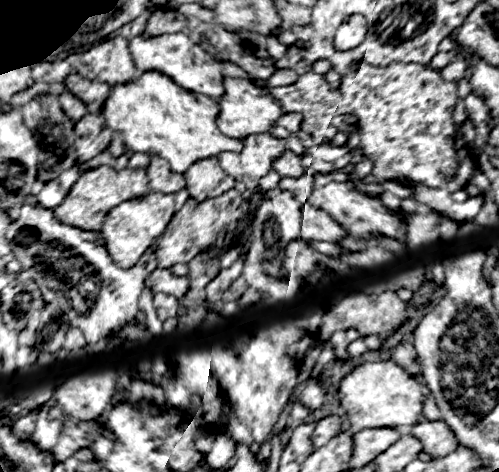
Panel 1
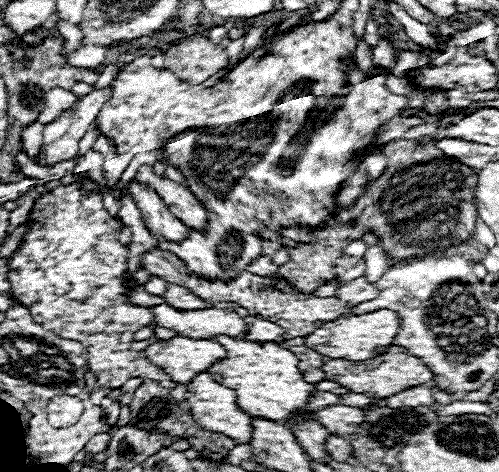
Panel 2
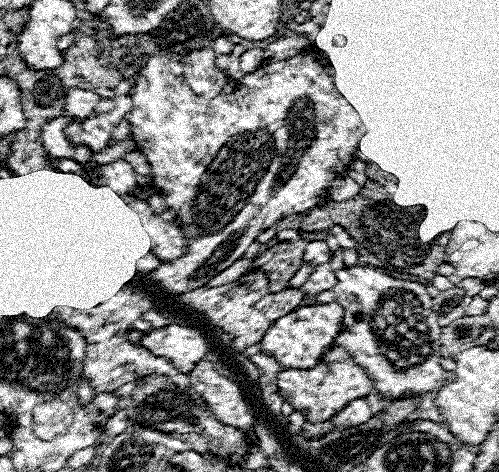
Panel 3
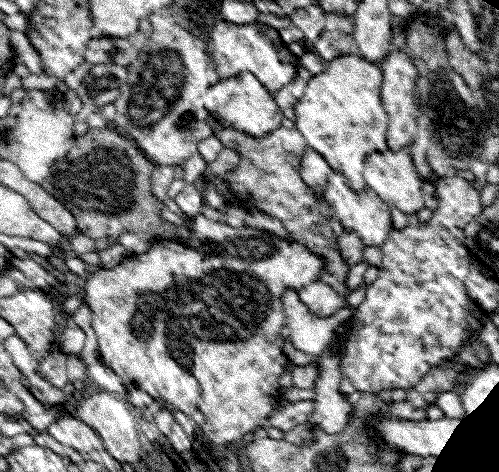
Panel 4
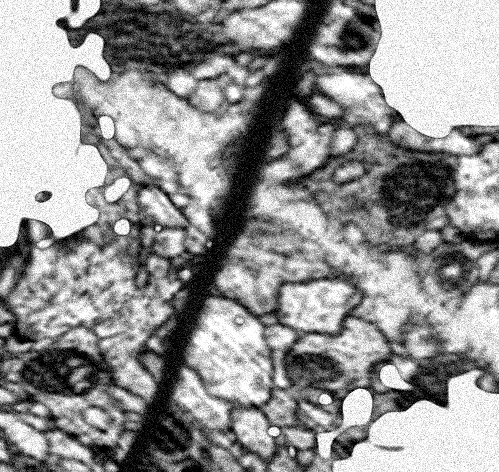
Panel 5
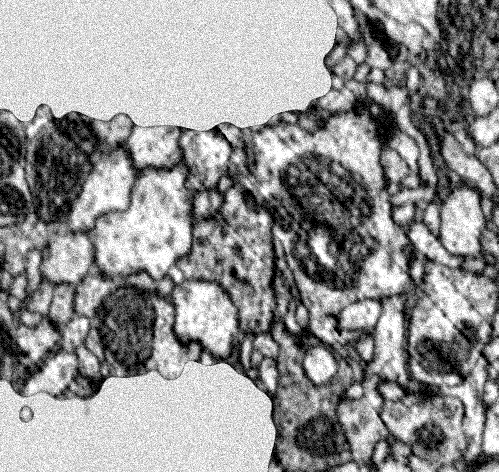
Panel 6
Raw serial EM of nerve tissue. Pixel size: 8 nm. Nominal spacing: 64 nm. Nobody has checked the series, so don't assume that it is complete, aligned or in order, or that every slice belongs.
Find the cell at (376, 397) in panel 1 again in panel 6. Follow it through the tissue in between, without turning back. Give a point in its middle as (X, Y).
(461, 218)

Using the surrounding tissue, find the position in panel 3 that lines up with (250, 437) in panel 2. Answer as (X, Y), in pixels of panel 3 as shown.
(260, 440)

